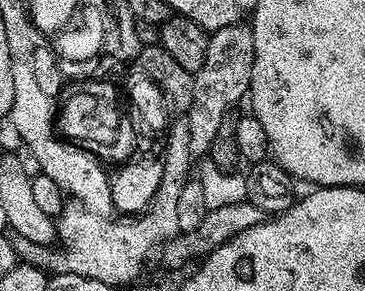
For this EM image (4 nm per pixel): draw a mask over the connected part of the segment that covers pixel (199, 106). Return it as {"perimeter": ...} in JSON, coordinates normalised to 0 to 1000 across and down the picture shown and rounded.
{"perimeter":[[[677,82],[608,93],[573,124],[564,216],[553,216],[553,230],[532,258],[537,309],[510,392],[521,450],[515,519],[529,543],[548,546],[570,529],[586,491],[586,464],[597,464],[597,436],[608,436],[608,409],[638,385],[636,371],[666,333],[671,344],[682,330],[693,230],[696,120]]]}

